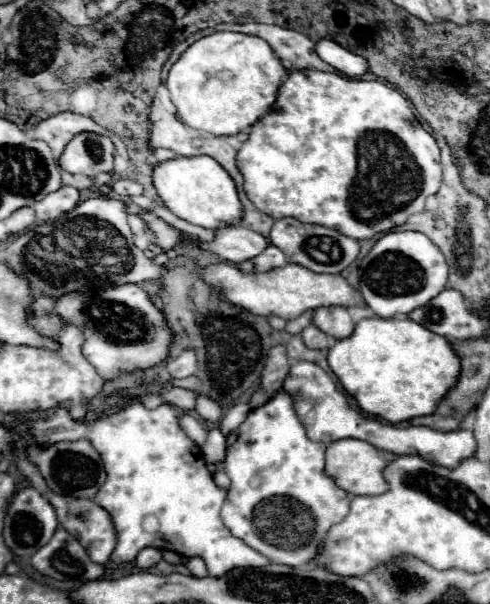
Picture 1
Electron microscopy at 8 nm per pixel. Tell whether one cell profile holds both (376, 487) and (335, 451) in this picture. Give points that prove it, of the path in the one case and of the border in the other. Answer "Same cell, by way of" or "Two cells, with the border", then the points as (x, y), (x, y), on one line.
Same cell, by way of (356, 468)

